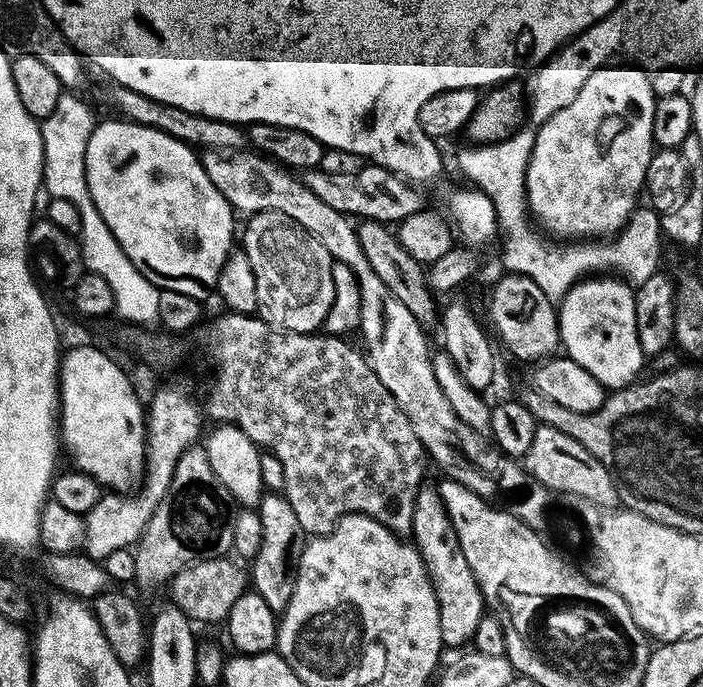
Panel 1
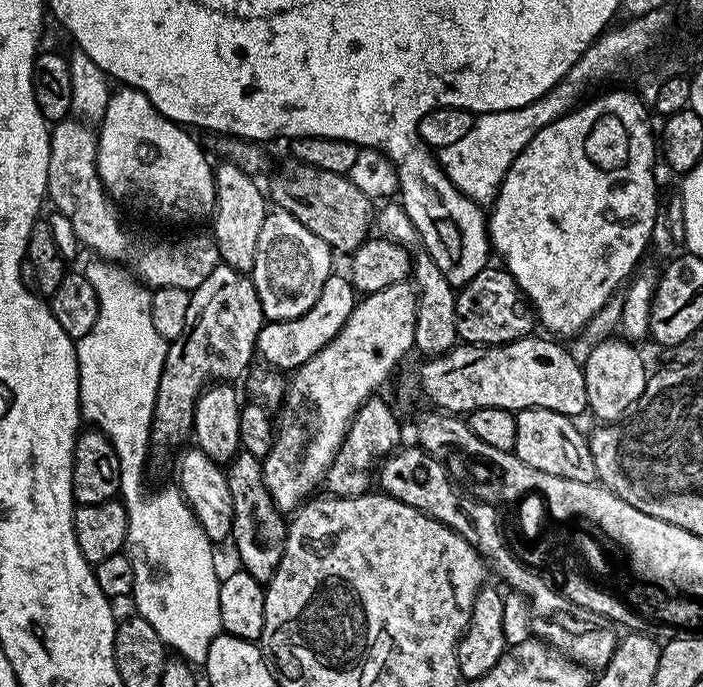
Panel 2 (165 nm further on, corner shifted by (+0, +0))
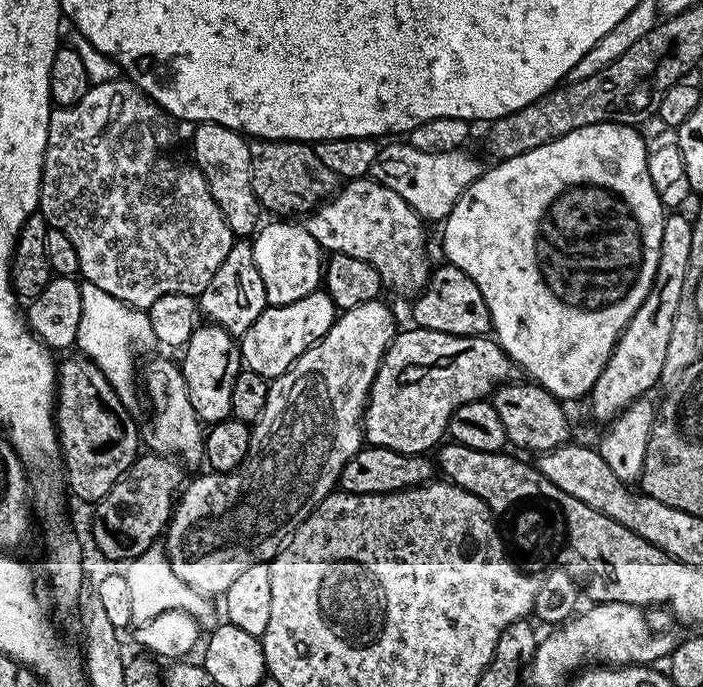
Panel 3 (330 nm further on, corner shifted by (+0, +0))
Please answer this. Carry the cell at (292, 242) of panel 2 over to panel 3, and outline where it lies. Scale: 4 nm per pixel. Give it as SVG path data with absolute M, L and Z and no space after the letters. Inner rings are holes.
M292 222L280 223L284 224L265 223L251 241L254 262L258 266L258 274L262 274L262 286L266 286L269 305L298 302L298 298L306 298L306 294L317 291L322 284L320 243L310 235L307 227L288 224Z

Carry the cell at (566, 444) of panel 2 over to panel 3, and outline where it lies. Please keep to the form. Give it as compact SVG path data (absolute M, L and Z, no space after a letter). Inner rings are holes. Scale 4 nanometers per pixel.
M509 382L500 385L492 393L490 399L494 410L498 410L498 418L502 418L502 426L506 426L508 444L516 448L529 448L533 454L549 452L569 443L568 416L564 413L565 405L550 395L541 384Z

